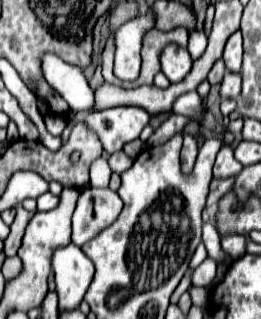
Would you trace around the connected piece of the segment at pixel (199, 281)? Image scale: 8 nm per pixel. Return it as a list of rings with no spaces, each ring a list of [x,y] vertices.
[[[207,258],[207,260],[193,272],[193,286],[203,286],[203,288],[207,288],[207,286],[211,286],[211,284],[215,282],[215,278],[217,278],[217,264],[215,264],[211,258]]]

